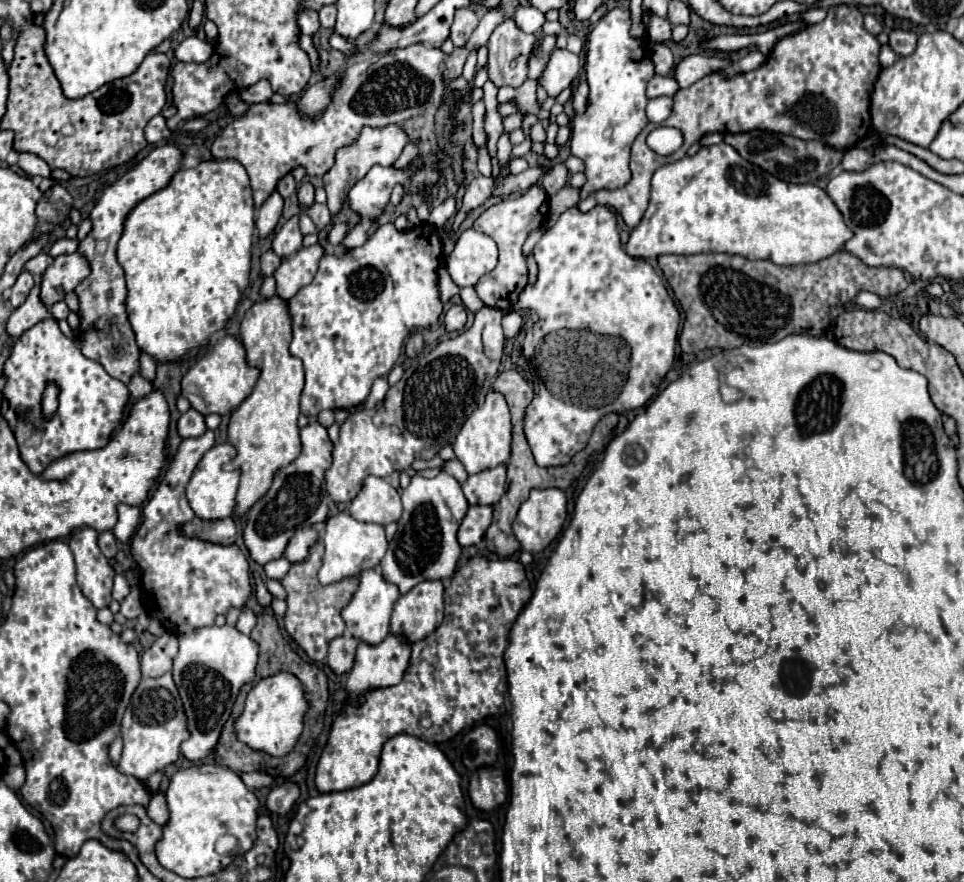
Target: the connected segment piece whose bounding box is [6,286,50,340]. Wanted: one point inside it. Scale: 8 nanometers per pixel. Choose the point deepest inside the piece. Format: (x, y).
(32, 311)

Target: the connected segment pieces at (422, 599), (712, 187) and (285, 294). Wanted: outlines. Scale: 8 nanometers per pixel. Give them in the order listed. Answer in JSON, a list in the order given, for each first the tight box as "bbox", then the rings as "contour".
[{"bbox":[390,582,444,644],"contour":[[[422,582],[400,596],[390,620],[390,634],[404,636],[408,644],[426,638],[444,618],[442,582]]]},{"bbox":[626,144,852,264],"contour":[[[716,144],[716,146],[702,146],[698,154],[694,156],[686,156],[678,162],[672,162],[672,164],[666,164],[662,168],[658,168],[652,176],[652,190],[650,190],[650,204],[648,204],[648,210],[644,212],[644,218],[642,222],[638,224],[638,228],[634,228],[630,232],[630,240],[626,244],[626,252],[634,258],[658,258],[660,254],[708,254],[708,252],[724,252],[724,254],[738,254],[738,256],[744,256],[744,258],[750,258],[750,260],[772,260],[774,264],[814,264],[822,258],[828,258],[830,254],[838,252],[844,248],[844,244],[852,238],[852,230],[846,226],[840,210],[834,206],[834,202],[830,200],[830,196],[814,186],[814,184],[786,184],[778,178],[774,178],[772,174],[764,174],[764,170],[760,170],[758,166],[746,162],[732,146],[728,144]]]},{"bbox":[274,244,324,300],"contour":[[[312,244],[308,248],[298,250],[290,258],[282,260],[280,268],[274,272],[278,284],[276,294],[284,300],[290,300],[302,286],[310,284],[322,256],[324,256],[324,248],[320,244]]]}]

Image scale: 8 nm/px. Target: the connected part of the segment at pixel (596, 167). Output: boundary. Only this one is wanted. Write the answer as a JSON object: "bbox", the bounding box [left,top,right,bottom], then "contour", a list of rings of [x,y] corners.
{"bbox":[570,8,654,200],"contour":[[[612,8],[592,28],[588,42],[586,42],[586,66],[584,68],[586,68],[586,80],[590,86],[590,106],[584,114],[576,114],[572,118],[572,126],[570,126],[572,154],[582,158],[586,164],[586,170],[584,170],[586,184],[580,188],[580,200],[596,190],[602,190],[602,188],[614,190],[614,188],[622,188],[624,184],[628,184],[628,180],[630,180],[630,168],[628,168],[630,146],[632,146],[634,138],[642,132],[642,128],[648,124],[646,86],[648,86],[650,78],[654,76],[654,64],[650,58],[648,38],[646,36],[634,38],[630,34],[630,26],[632,26],[630,12],[622,10],[622,8]]]}

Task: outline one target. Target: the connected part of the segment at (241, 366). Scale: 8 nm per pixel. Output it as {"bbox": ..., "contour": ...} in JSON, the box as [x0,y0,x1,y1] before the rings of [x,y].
{"bbox":[182,336,260,414],"contour":[[[232,336],[218,340],[206,354],[200,358],[184,376],[182,380],[182,396],[188,398],[194,410],[200,414],[228,414],[232,412],[242,400],[246,400],[260,376],[260,370],[250,366],[246,360],[246,350],[242,342]]]}

